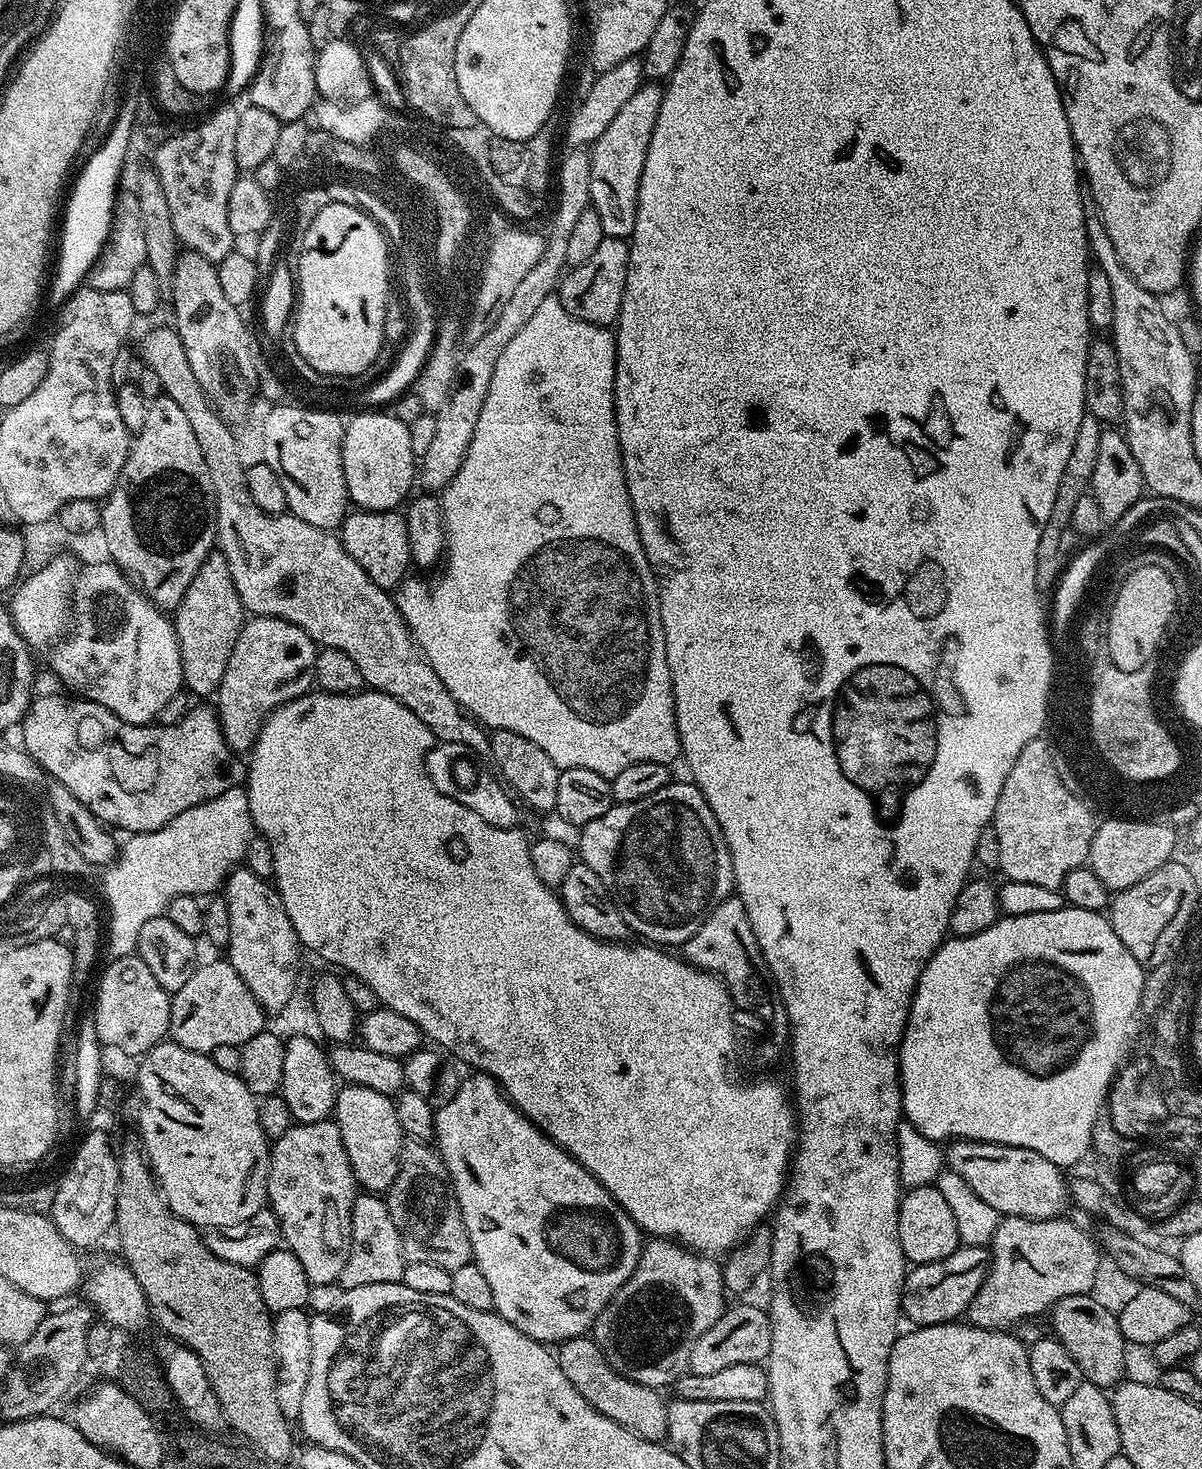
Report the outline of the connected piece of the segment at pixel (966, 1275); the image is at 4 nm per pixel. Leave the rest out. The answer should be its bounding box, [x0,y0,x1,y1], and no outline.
[900,1247,990,1326]

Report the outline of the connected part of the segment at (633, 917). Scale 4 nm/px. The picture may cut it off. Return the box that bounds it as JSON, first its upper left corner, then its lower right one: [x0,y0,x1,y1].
[579,782,734,946]

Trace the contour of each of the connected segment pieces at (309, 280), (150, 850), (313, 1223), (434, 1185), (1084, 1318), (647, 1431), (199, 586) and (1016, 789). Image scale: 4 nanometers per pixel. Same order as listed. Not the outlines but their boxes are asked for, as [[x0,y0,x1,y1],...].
[[291,202,390,376],[104,787,253,955],[267,1119,357,1285],[386,1138,472,1272],[1050,1294,1126,1390],[555,1335,668,1441],[174,550,245,698],[994,738,1098,889]]

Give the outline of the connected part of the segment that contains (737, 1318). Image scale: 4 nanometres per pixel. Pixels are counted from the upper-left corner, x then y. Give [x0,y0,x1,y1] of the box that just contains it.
[688,1304,772,1374]

